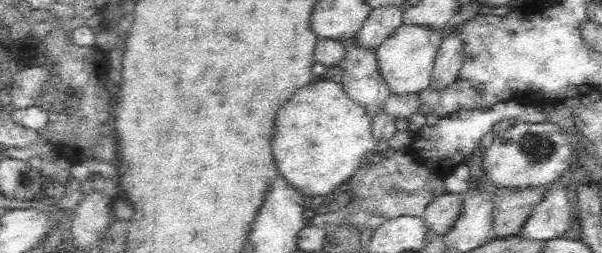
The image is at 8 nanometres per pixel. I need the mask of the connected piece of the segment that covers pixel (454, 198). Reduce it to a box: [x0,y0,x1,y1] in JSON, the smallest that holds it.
[422,191,464,236]

